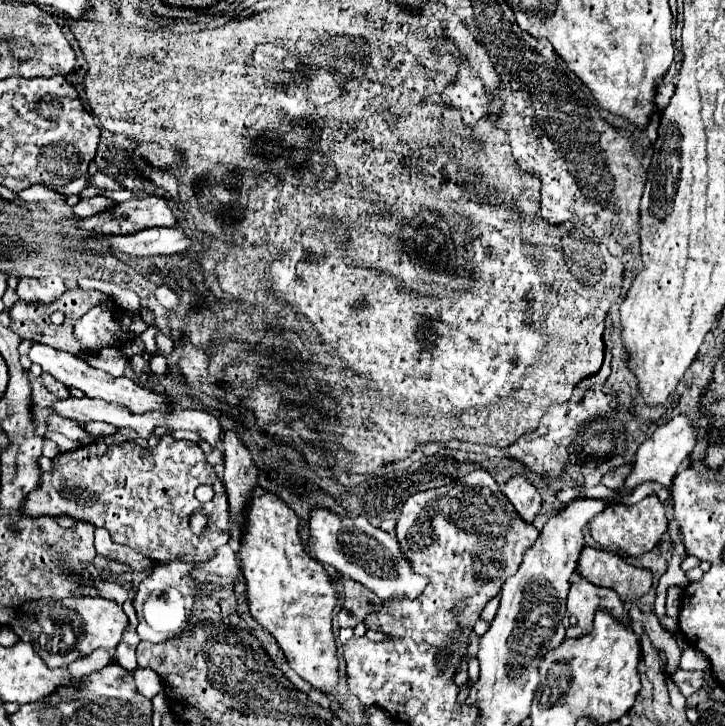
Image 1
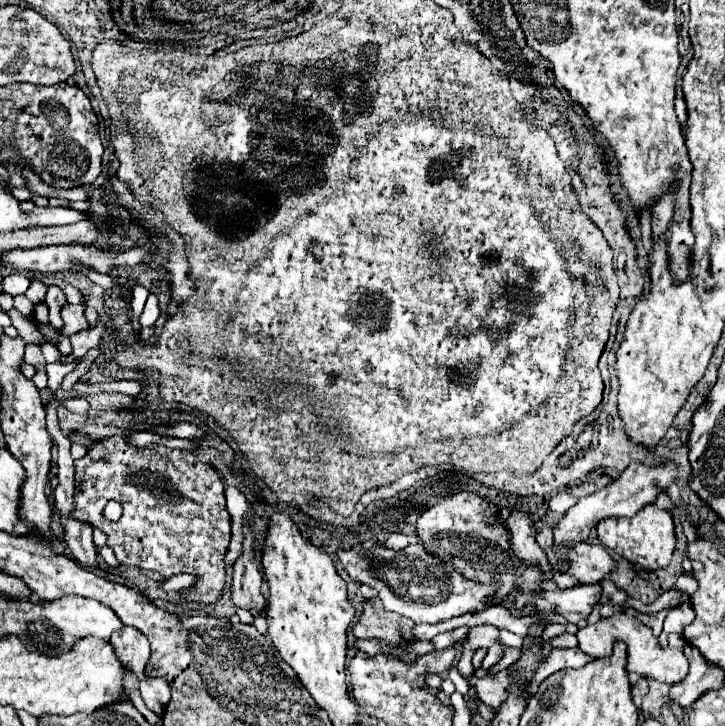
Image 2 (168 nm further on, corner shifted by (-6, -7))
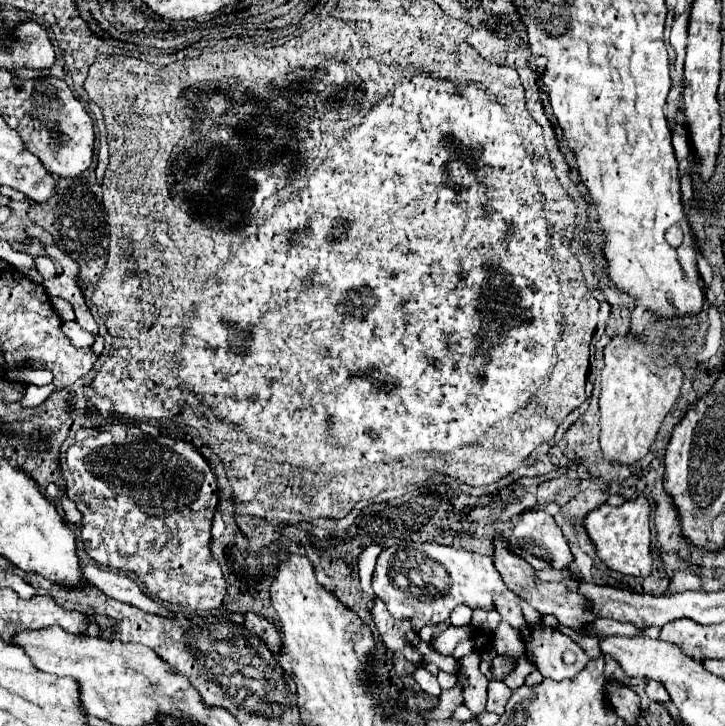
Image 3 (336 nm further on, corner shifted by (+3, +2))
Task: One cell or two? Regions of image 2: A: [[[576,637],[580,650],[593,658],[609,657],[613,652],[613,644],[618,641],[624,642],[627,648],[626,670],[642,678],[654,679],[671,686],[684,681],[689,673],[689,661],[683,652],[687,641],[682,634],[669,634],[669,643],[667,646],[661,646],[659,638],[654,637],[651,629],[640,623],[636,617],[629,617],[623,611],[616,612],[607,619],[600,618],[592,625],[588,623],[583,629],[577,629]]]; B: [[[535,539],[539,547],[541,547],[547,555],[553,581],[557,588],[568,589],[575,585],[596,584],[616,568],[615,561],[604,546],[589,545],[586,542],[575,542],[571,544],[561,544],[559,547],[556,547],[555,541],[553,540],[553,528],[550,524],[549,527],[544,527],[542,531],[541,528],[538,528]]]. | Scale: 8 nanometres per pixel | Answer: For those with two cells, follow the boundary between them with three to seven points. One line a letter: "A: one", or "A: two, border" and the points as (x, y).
A: one
B: one

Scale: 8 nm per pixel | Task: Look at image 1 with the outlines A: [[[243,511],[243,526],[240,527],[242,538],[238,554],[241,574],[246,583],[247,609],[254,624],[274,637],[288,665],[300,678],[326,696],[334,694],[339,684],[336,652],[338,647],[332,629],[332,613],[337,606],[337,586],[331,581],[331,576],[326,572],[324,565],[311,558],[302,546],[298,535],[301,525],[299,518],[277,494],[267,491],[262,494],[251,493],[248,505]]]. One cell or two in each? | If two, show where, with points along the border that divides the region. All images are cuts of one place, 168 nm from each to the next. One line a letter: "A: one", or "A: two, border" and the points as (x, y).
A: one

